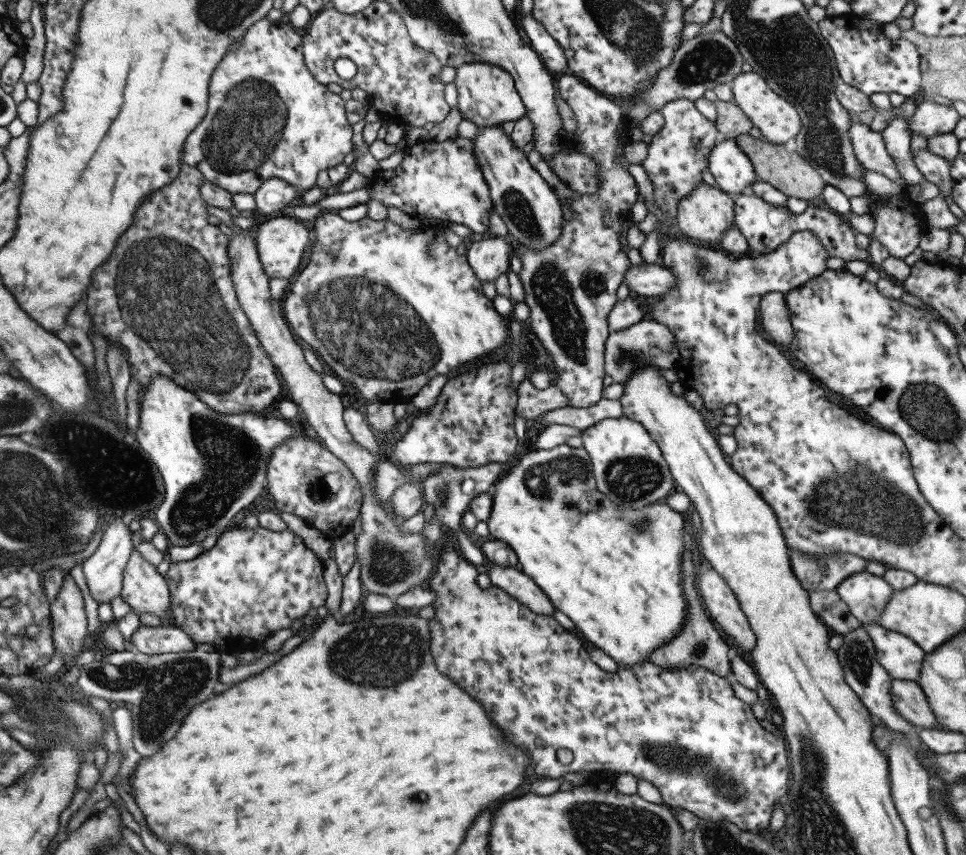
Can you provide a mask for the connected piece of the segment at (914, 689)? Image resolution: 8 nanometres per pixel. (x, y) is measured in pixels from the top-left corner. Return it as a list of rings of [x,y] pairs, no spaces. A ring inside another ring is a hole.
[[[913,680],[890,681],[893,707],[912,725],[922,729],[941,728],[928,704],[923,688]]]

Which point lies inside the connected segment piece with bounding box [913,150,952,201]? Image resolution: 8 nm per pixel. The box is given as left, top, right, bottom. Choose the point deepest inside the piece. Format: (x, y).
(936, 170)

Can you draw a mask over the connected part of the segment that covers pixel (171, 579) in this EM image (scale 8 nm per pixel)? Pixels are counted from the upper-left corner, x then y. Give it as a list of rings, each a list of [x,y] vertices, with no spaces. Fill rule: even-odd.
[[[263,527],[254,529],[232,529],[222,535],[218,536],[216,544],[209,550],[204,550],[200,556],[194,558],[194,560],[185,562],[171,562],[170,569],[166,572],[165,580],[170,590],[170,606],[169,606],[169,622],[181,630],[184,630],[186,634],[190,635],[190,638],[196,642],[197,645],[212,644],[218,650],[239,650],[254,651],[261,648],[264,641],[270,637],[276,630],[290,629],[292,624],[298,619],[303,619],[306,612],[310,608],[318,608],[319,606],[325,606],[327,599],[327,587],[324,580],[324,562],[316,554],[304,545],[304,542],[296,533],[293,533],[290,529],[286,531],[271,531]]]

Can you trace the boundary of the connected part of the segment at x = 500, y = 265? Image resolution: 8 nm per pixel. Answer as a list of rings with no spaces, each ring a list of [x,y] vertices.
[[[495,236],[474,241],[465,255],[476,278],[484,282],[495,282],[500,274],[510,270],[510,250],[512,246],[505,236]]]

